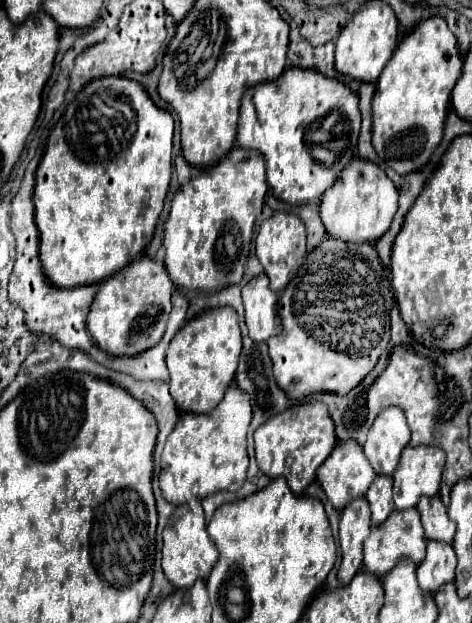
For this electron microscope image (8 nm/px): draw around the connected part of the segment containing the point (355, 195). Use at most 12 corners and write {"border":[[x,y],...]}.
{"border":[[354,158],[320,202],[332,238],[376,242],[398,210],[380,166]]}

